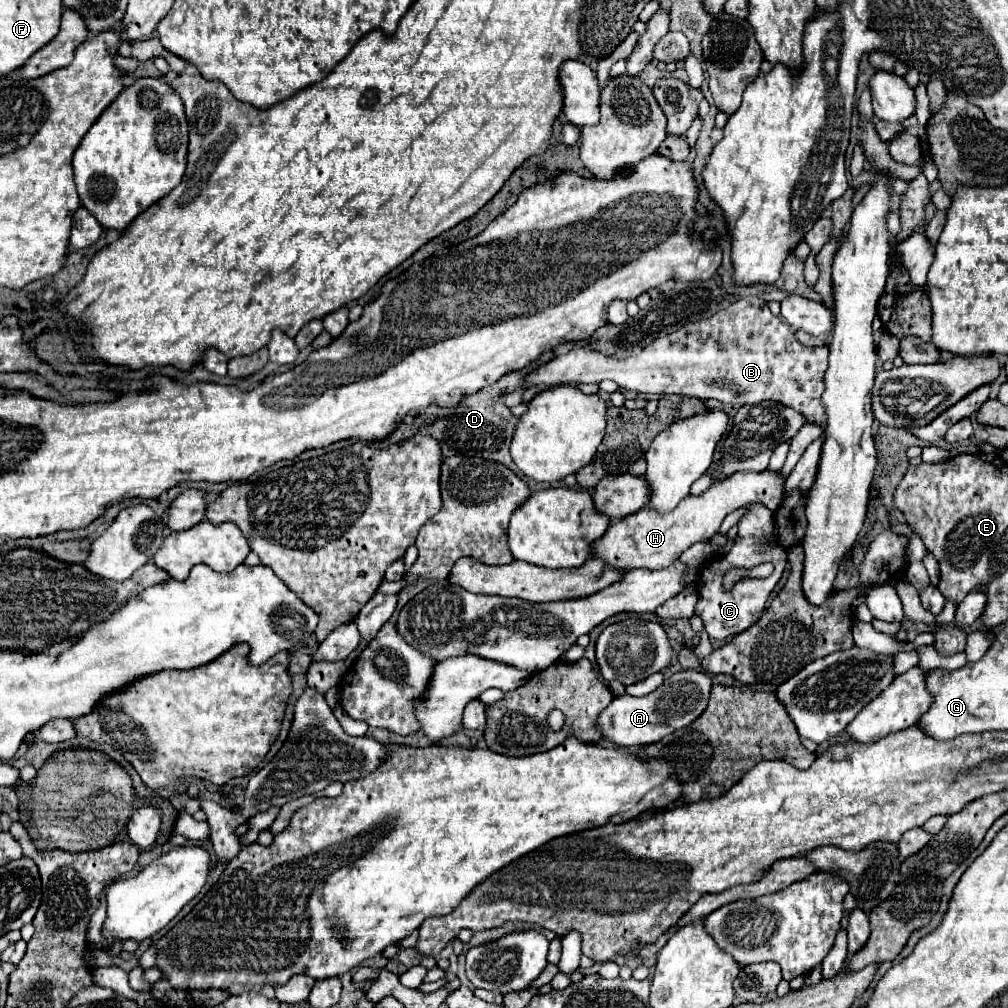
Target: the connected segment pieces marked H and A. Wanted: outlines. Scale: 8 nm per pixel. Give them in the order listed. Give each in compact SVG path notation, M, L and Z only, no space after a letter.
M765 469L761 473L753 473L753 471L733 473L731 477L713 483L701 495L687 495L669 513L659 513L655 509L643 507L637 513L623 517L623 521L613 523L607 529L607 533L595 543L593 555L603 557L607 565L615 565L617 569L625 569L625 571L639 569L639 567L663 569L673 561L677 561L679 555L693 543L711 539L719 531L723 519L729 513L737 511L739 507L763 503L767 509L775 511L783 495L783 485L785 485L785 477L781 475L781 471Z
M679 671L665 679L665 683L645 697L621 695L615 697L609 707L599 715L597 727L603 731L603 737L613 741L617 747L635 747L635 745L651 745L671 735L677 729L691 725L705 709L711 695L713 681L703 671Z

